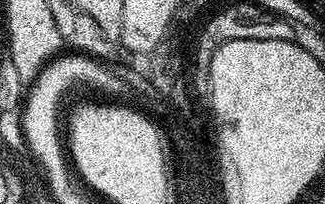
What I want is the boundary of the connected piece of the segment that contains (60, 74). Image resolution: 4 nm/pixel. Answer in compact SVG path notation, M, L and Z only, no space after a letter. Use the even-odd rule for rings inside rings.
M67 52L51 59L35 81L30 83L29 96L21 108L21 126L24 132L26 149L32 152L34 161L43 172L53 172L55 166L69 166L65 146L59 136L59 102L65 92L75 84L89 86L101 92L113 86L113 64L102 62L78 52Z

